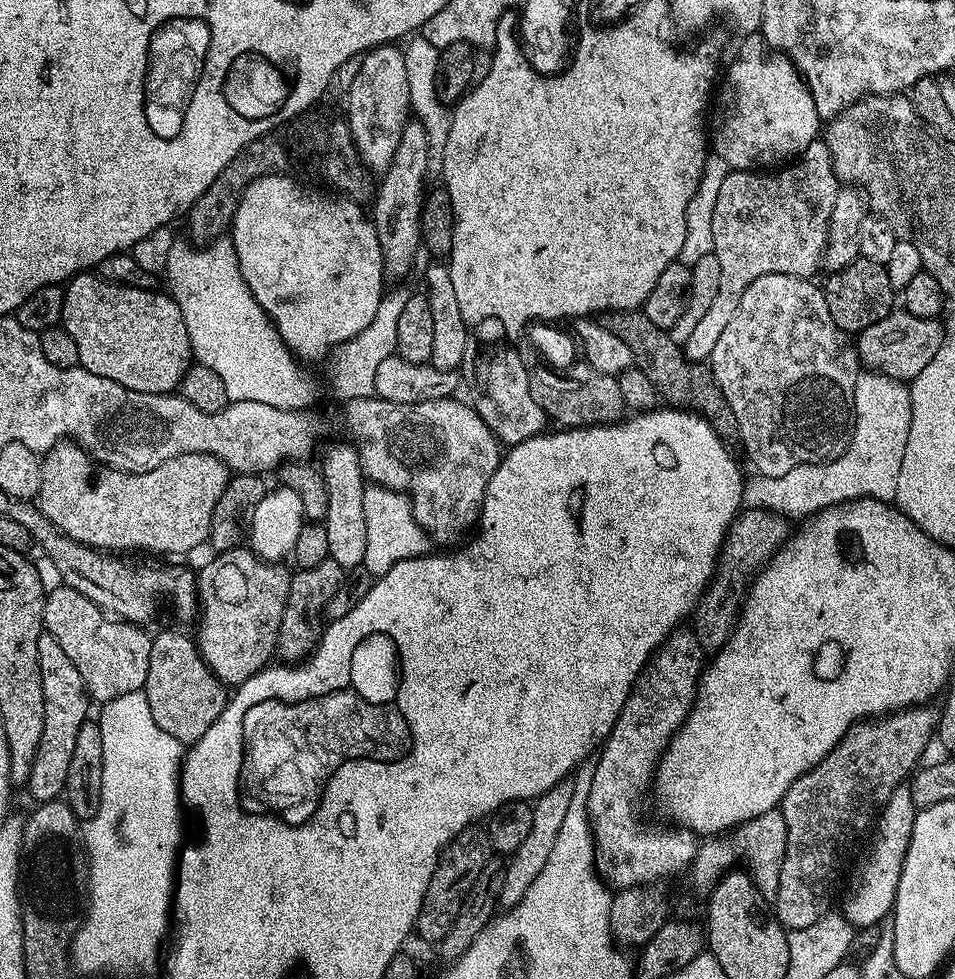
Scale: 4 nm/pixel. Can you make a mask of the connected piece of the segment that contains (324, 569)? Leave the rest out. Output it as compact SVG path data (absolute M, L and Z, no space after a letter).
M327 559L318 562L313 568L299 569L288 581L288 605L284 607L280 634L278 637L278 656L284 662L300 662L311 656L316 643L320 641L322 631L322 613L326 602L338 590L340 583L344 581L346 569L338 562Z

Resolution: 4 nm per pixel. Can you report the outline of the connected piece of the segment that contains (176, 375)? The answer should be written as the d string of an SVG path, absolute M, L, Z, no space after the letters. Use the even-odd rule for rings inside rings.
M77 274L67 281L60 319L78 346L79 367L130 390L175 393L194 357L178 302L160 291L112 284L96 274Z

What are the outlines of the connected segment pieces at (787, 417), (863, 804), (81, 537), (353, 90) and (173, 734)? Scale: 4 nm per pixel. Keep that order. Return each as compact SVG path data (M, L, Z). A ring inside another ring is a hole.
M766 274L754 282L742 294L742 302L738 302L738 310L734 310L734 318L726 325L726 330L718 338L710 357L710 367L726 402L730 402L730 410L734 410L734 418L738 422L740 431L739 443L744 443L744 452L753 464L755 471L761 476L778 478L778 474L786 474L794 470L794 466L803 464L825 464L828 460L838 458L848 449L852 441L852 431L856 429L856 407L854 406L854 386L860 377L862 365L860 357L856 355L853 337L842 331L838 322L830 318L830 306L826 306L824 289L819 283L802 276L790 274Z
M932 706L904 708L901 712L889 712L887 716L861 720L852 726L834 750L830 750L830 754L826 754L826 758L822 758L822 762L809 772L803 772L794 786L786 790L778 805L786 822L786 854L780 867L778 894L774 901L774 915L785 929L814 926L814 922L833 911L832 899L844 876L848 855L855 850L860 835L877 823L880 813L888 805L890 794L894 794L894 790L917 771L919 760L923 758L928 743L934 740L937 728L938 712Z
M57 442L49 452L43 453L40 469L42 470L42 490L38 497L40 513L64 535L78 541L79 544L89 544L91 548L101 550L145 548L148 552L165 552L168 556L180 556L183 552L192 552L200 543L203 545L207 541L208 531L212 525L214 506L218 506L218 498L222 498L222 494L228 489L230 479L230 469L210 454L182 454L178 458L170 458L170 462L162 462L162 466L158 466L154 470L133 474L130 472L117 472L115 468L105 468L103 464L97 464L79 444L71 442Z
M382 44L379 48L363 53L361 69L358 70L353 85L346 93L346 99L348 99L346 119L358 154L369 170L376 174L383 174L394 158L394 150L398 150L398 138L402 138L404 123L410 118L403 51L399 47L396 49L392 44Z
M160 632L152 636L150 670L142 690L146 694L146 702L150 702L154 722L158 722L170 738L178 738L178 742L185 746L195 744L202 734L206 734L230 699L229 689L200 657L195 639L180 632Z

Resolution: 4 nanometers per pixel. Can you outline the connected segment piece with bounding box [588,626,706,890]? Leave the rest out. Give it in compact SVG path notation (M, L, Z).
M691 627L675 628L663 642L648 665L640 672L632 693L626 698L626 706L622 706L622 714L618 714L618 722L610 730L608 739L599 749L594 772L594 782L590 784L588 799L588 817L592 827L592 839L596 842L596 866L605 881L613 889L638 888L652 886L655 880L668 880L679 872L687 873L696 856L698 837L695 832L679 826L659 828L656 824L644 821L644 795L649 795L654 784L656 767L664 757L664 751L674 734L686 722L690 710L696 701L696 691L700 685L700 674L706 667L706 654L698 642Z

